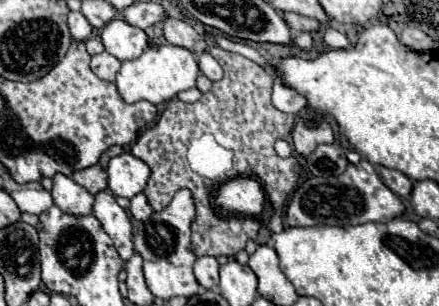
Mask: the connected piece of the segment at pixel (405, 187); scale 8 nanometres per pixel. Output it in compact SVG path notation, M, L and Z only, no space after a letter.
M381 167L379 169L381 177L383 177L383 183L399 197L411 197L411 189L413 189L413 181L403 175L401 171L395 171L395 169L387 169L387 167Z

